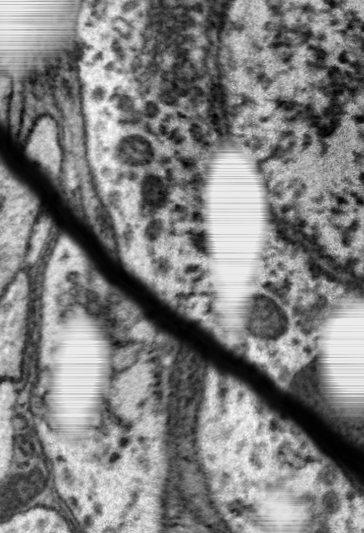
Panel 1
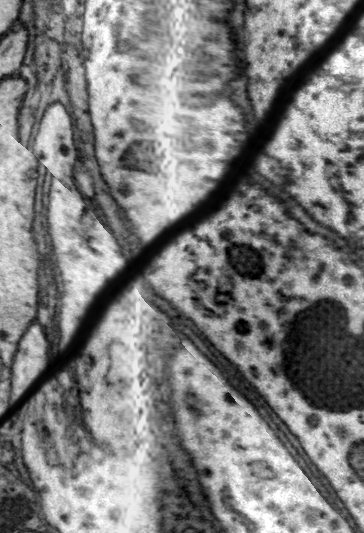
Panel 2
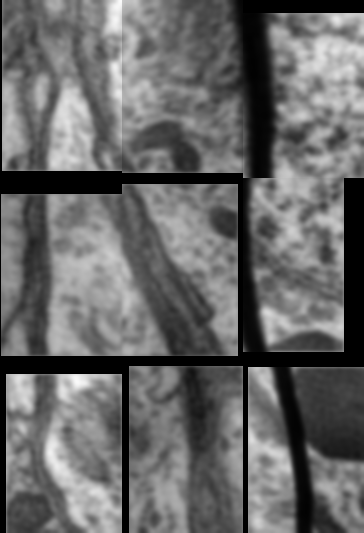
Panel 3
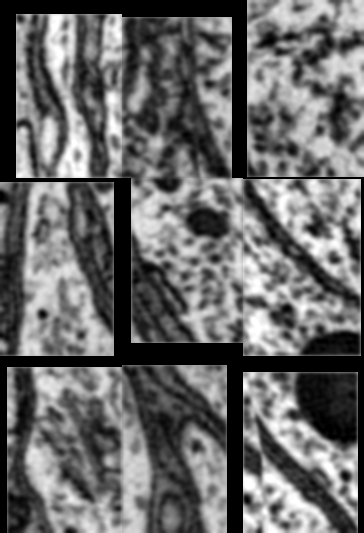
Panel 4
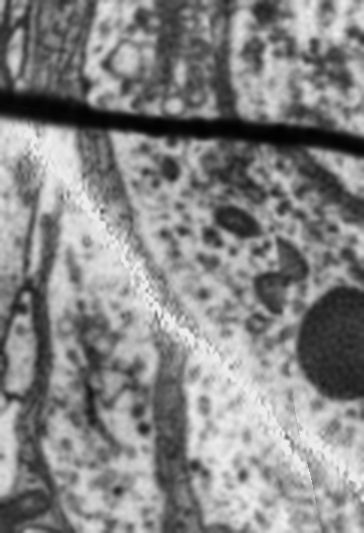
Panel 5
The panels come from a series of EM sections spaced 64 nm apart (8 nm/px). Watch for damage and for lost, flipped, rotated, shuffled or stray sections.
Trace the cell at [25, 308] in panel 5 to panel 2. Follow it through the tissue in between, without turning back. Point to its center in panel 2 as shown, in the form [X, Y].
[30, 370]

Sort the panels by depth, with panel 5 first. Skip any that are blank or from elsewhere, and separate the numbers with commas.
5, 1, 2, 3, 4

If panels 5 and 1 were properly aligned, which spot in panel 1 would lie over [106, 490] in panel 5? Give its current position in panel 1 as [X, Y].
[98, 462]

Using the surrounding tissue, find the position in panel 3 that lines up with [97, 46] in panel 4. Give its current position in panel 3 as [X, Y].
[94, 16]

